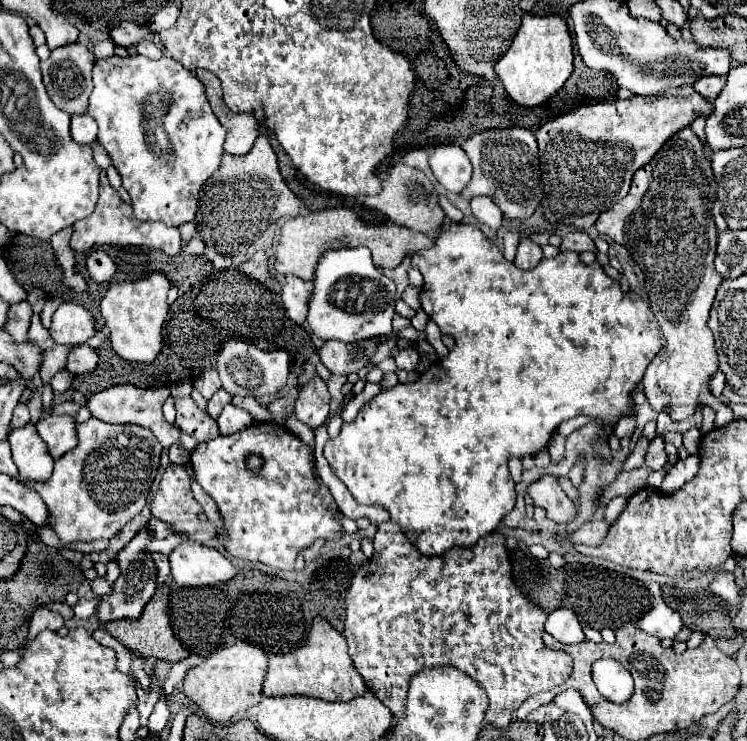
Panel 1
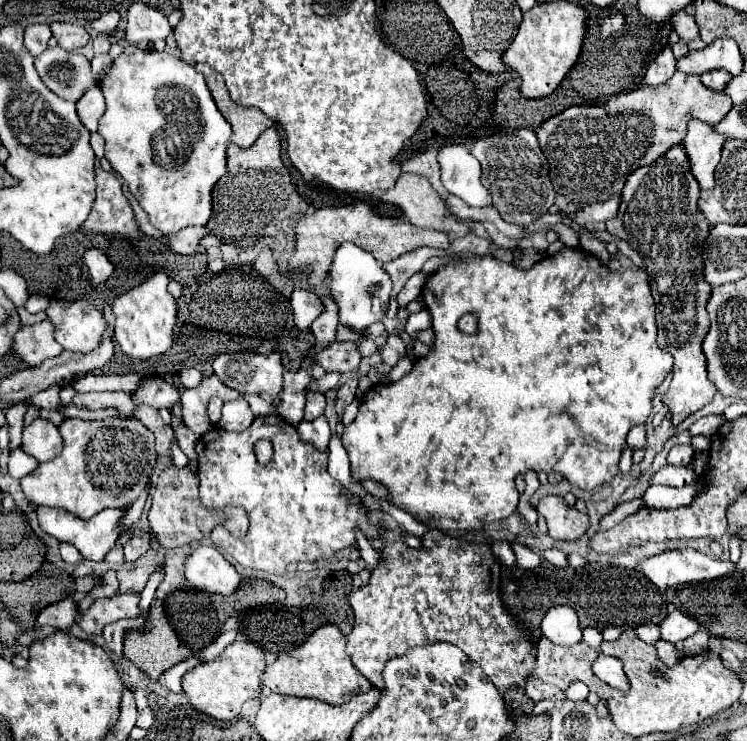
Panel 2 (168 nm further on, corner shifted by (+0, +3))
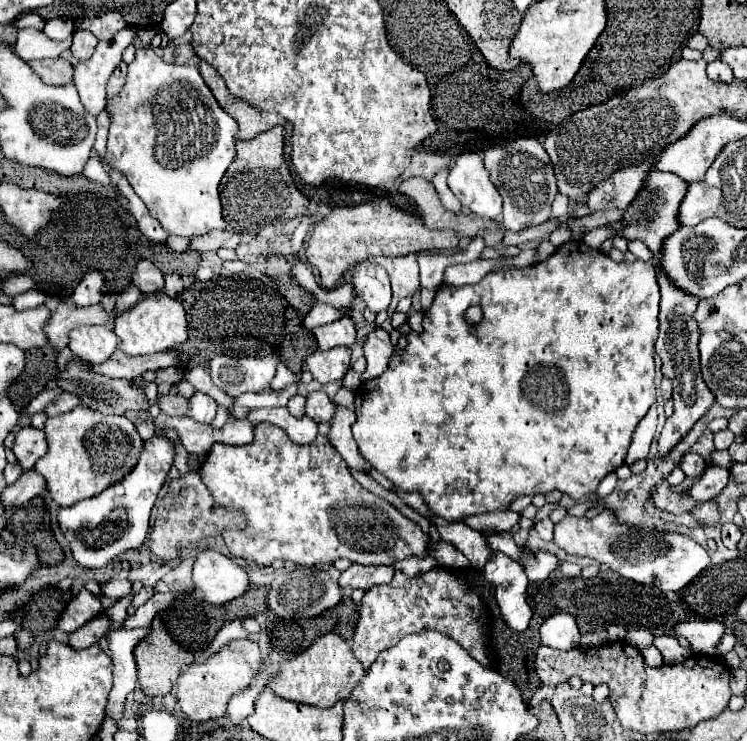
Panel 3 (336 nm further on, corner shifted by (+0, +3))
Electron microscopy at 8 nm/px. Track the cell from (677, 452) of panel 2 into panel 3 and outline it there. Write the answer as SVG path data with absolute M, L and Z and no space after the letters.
M690 452L690 454L686 456L686 462L682 462L680 468L684 470L684 474L686 474L688 478L692 478L692 476L698 476L698 474L704 472L704 468L706 468L706 460L704 460L700 454Z

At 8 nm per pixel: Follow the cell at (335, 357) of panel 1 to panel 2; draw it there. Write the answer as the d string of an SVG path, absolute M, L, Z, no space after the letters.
M334 342L318 354L318 364L326 372L350 374L360 366L360 352L354 342Z

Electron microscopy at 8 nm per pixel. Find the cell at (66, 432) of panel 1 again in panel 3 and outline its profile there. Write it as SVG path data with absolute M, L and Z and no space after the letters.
M24 426L18 430L14 444L12 444L12 452L18 460L18 464L24 470L30 470L38 458L42 458L42 454L46 454L46 436L42 430L36 430L32 426Z

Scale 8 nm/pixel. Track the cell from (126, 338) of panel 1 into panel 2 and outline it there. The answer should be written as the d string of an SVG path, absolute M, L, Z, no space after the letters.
M158 270L150 278L146 278L136 288L124 292L118 296L112 304L112 312L116 316L114 326L114 340L122 348L122 352L136 360L148 360L152 356L164 354L172 346L174 338L174 326L177 324L176 299L168 292L168 274L164 270Z

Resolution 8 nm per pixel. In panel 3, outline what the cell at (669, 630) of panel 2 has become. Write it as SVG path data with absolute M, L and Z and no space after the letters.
M688 620L676 626L676 636L686 636L694 654L720 658L718 642L724 636L724 624L716 620Z

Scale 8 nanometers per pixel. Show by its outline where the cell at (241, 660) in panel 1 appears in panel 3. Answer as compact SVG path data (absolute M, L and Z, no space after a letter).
M242 638L232 640L230 644L220 648L216 654L212 654L202 664L188 666L176 682L176 698L178 698L182 712L190 720L196 720L196 722L222 718L226 714L230 696L238 690L244 690L250 684L250 680L258 672L261 662L262 656L258 644L248 638Z

